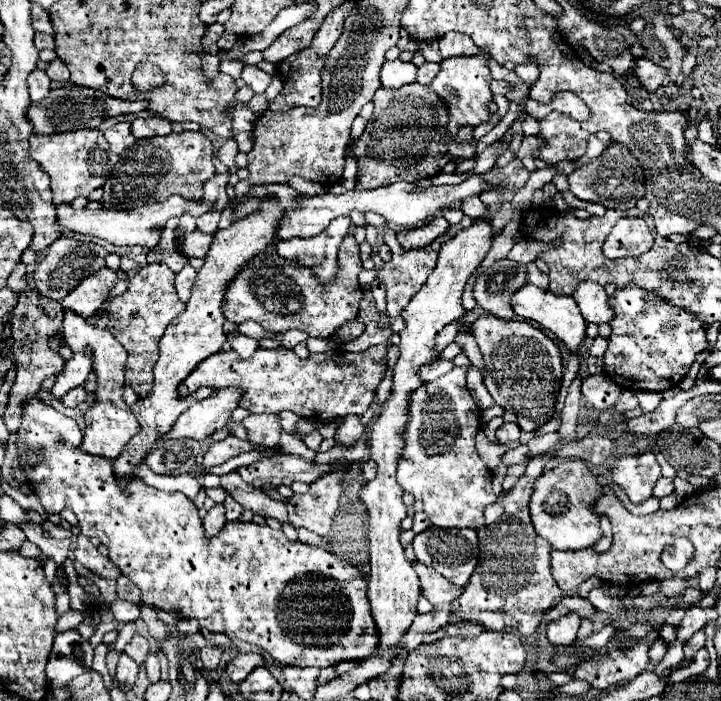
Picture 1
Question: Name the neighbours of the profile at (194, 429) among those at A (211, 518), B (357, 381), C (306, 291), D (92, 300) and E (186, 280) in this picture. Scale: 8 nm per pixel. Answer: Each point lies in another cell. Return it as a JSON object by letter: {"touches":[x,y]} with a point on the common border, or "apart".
{"A":"apart","B":{"touches":[233,389]},"C":"apart","D":"apart","E":"apart"}

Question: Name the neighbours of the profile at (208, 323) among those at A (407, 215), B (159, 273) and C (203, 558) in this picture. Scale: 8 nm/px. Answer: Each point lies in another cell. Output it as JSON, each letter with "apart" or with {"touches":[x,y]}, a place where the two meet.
{"A":{"touches":[279,226]},"B":{"touches":[158,352]},"C":{"touches":[119,475]}}

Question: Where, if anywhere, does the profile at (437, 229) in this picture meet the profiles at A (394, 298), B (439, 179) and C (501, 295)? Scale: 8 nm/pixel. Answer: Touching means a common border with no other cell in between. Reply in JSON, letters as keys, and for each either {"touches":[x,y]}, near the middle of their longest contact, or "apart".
{"A":{"touches":[419,247]},"B":"apart","C":"apart"}

